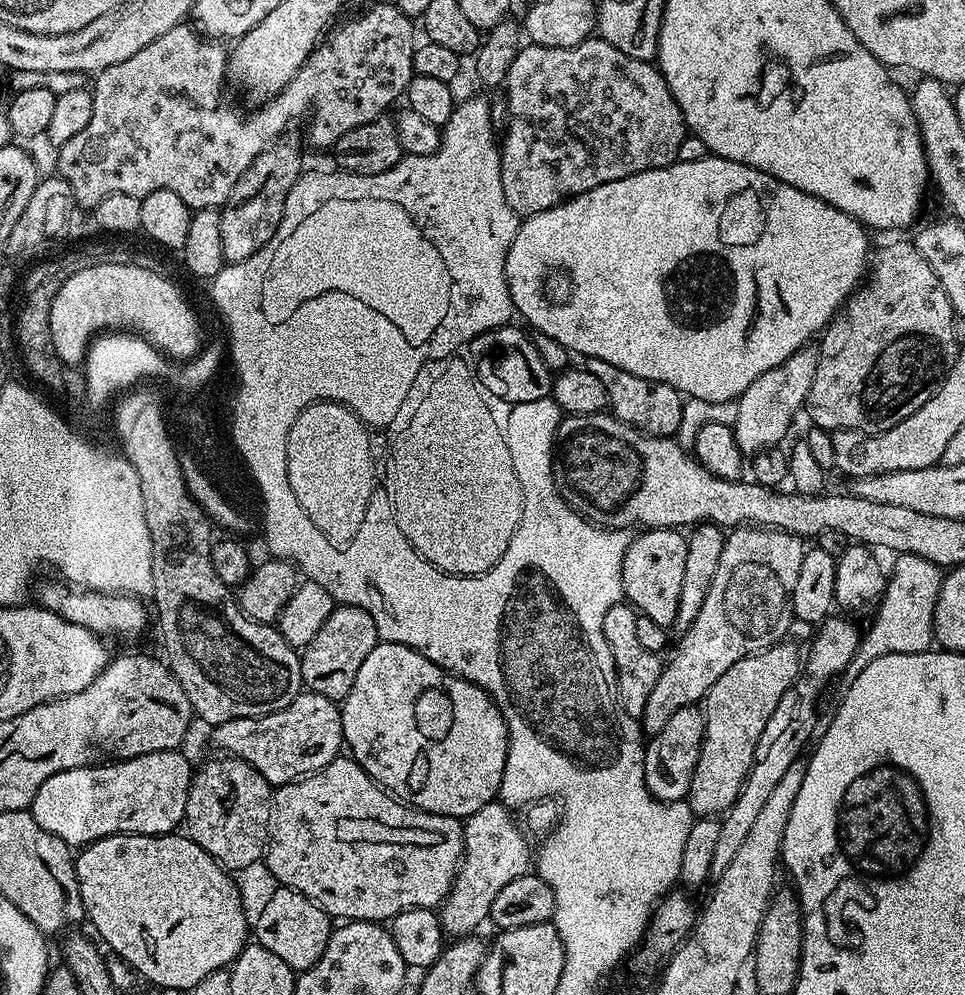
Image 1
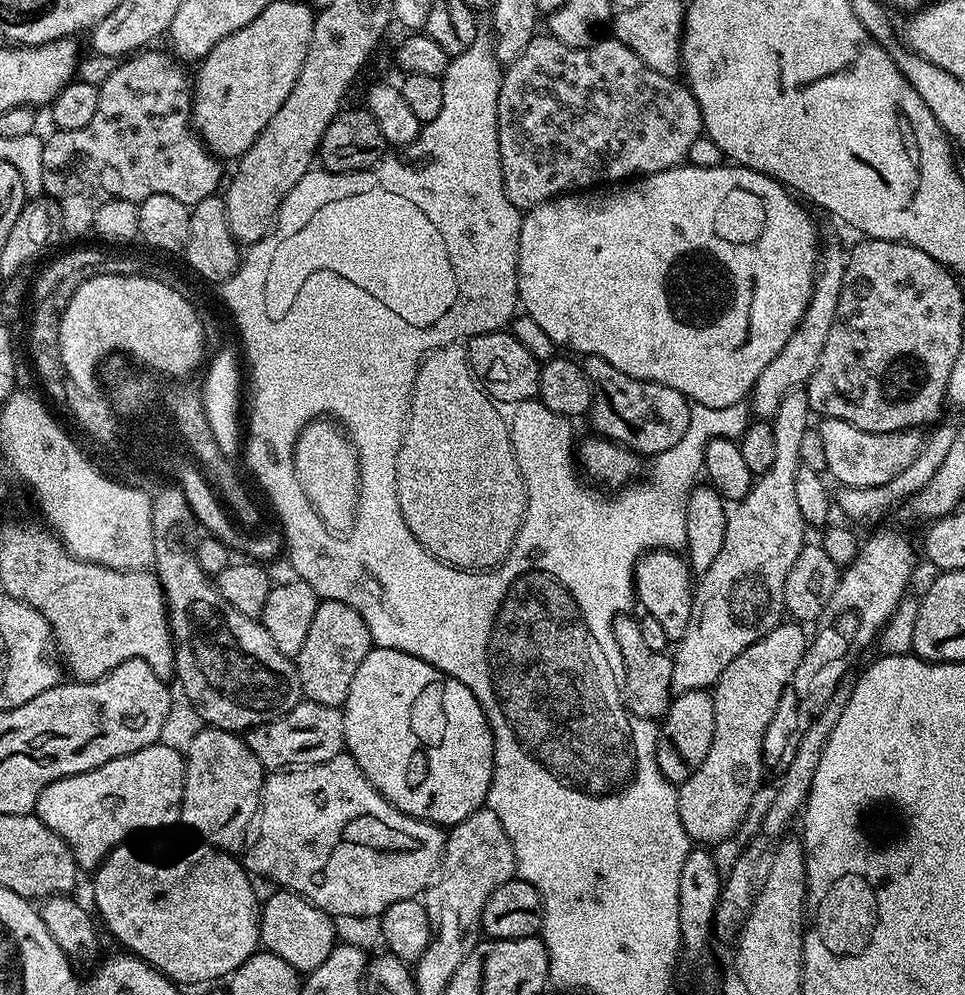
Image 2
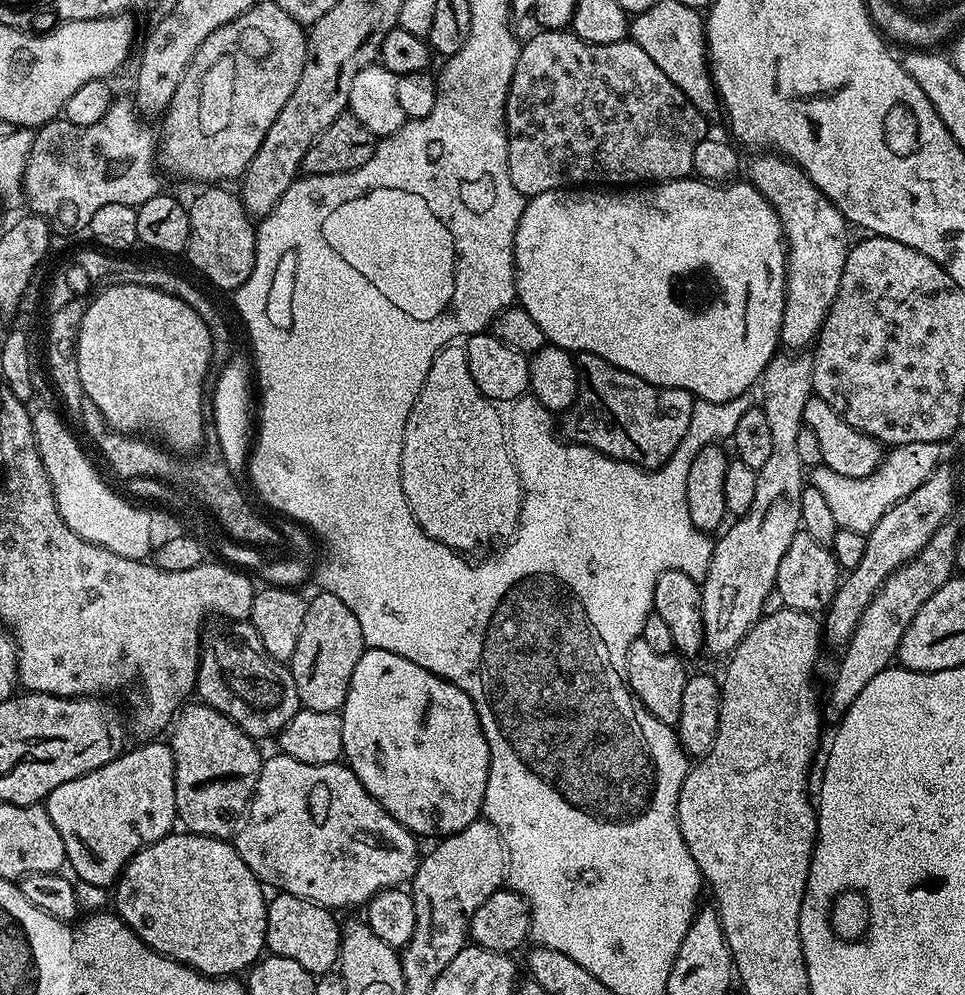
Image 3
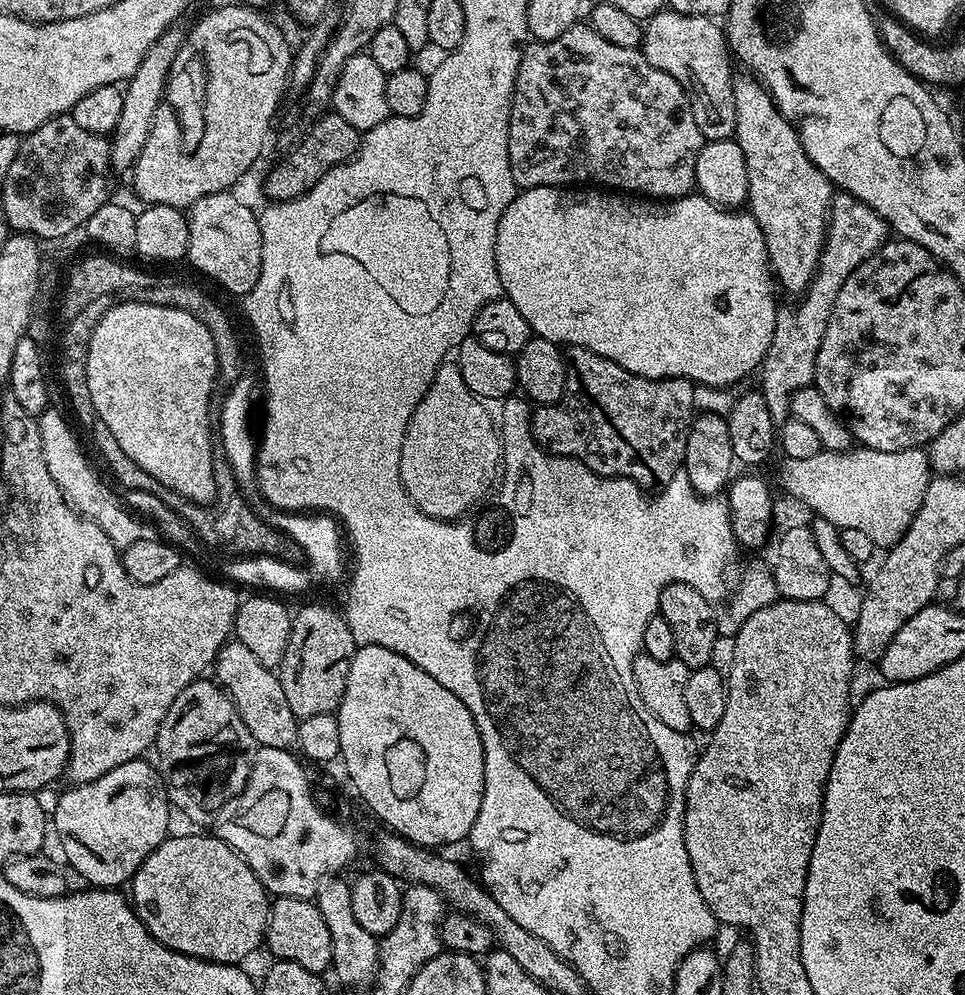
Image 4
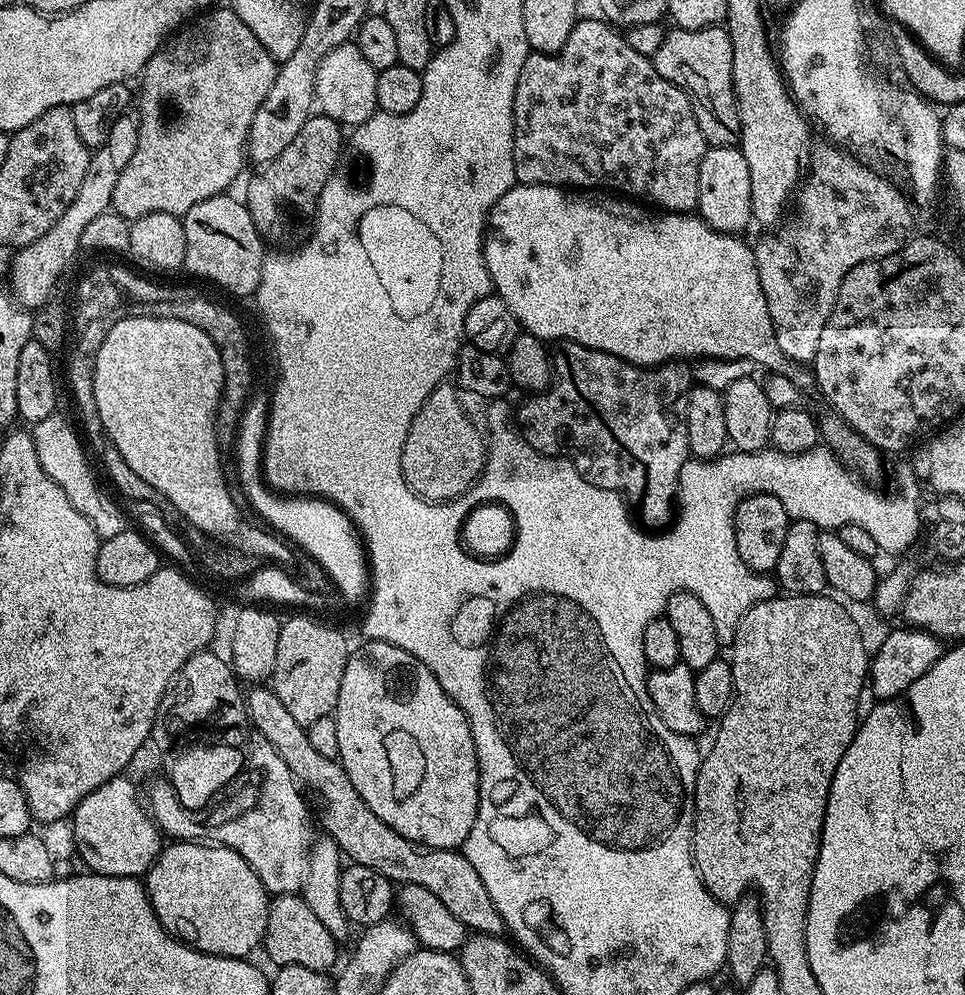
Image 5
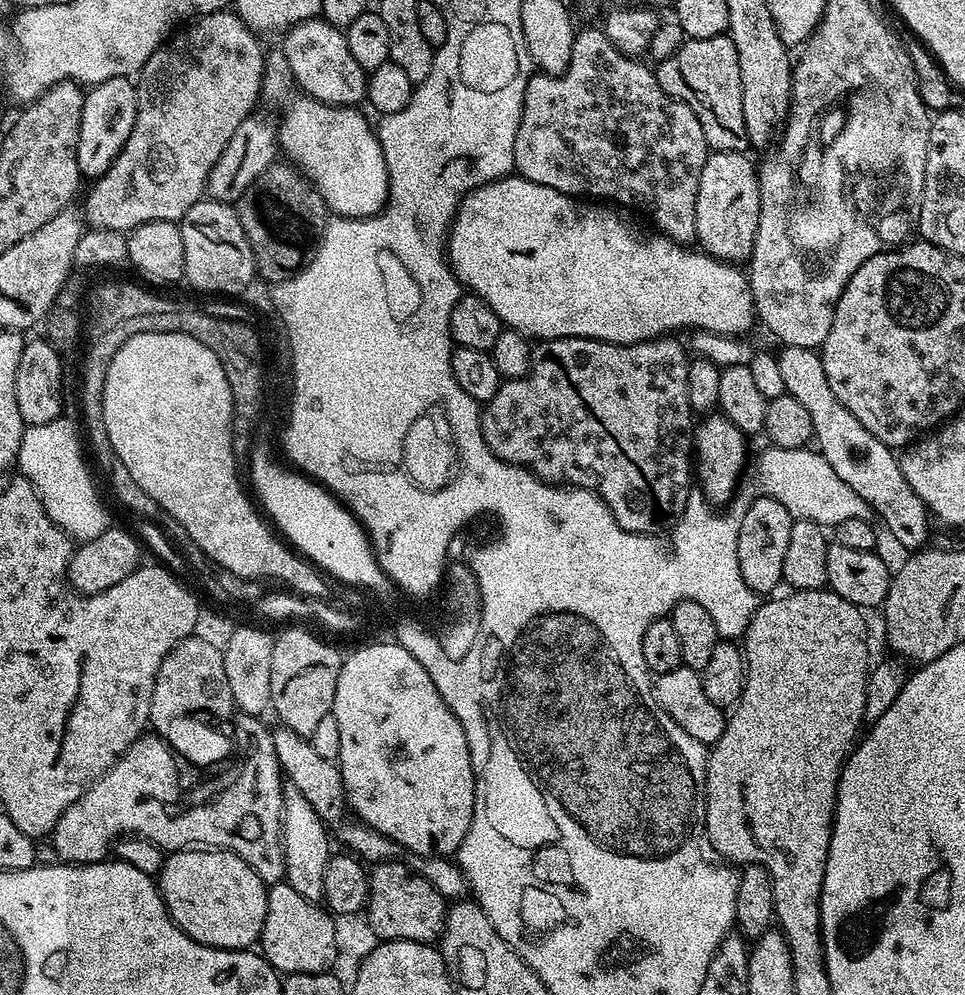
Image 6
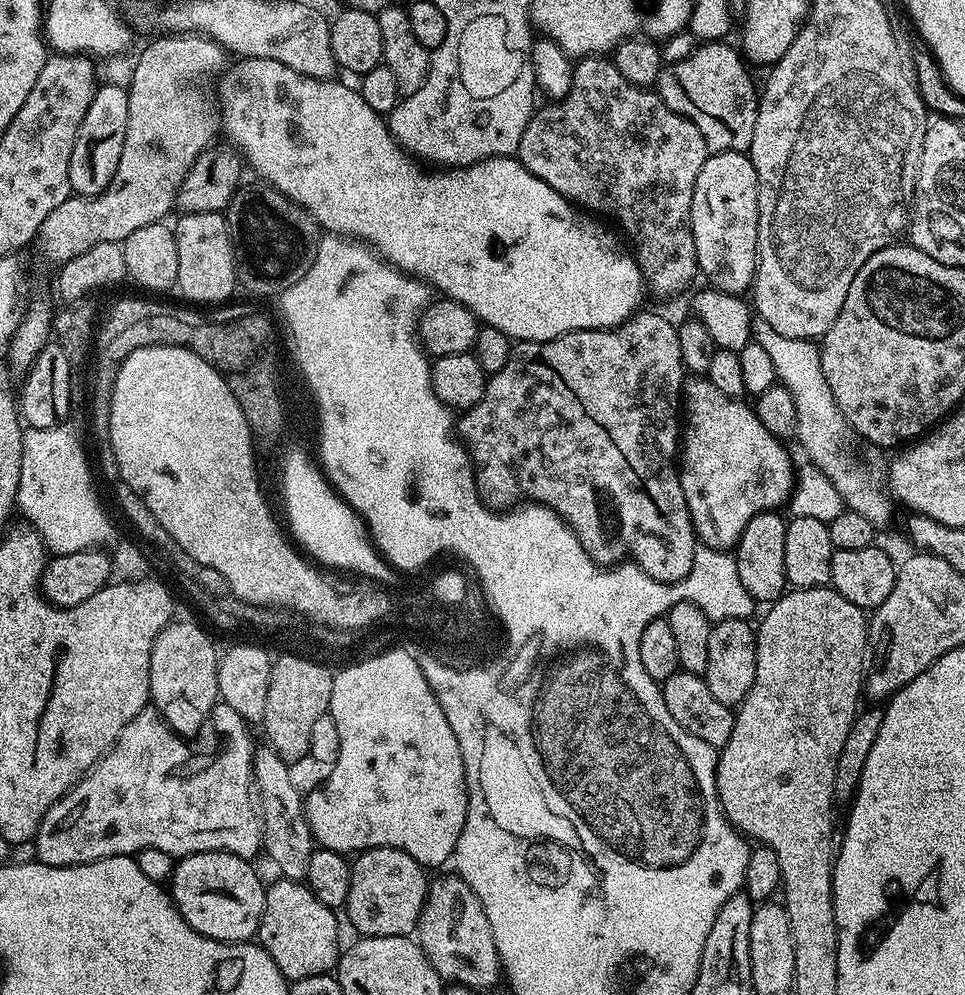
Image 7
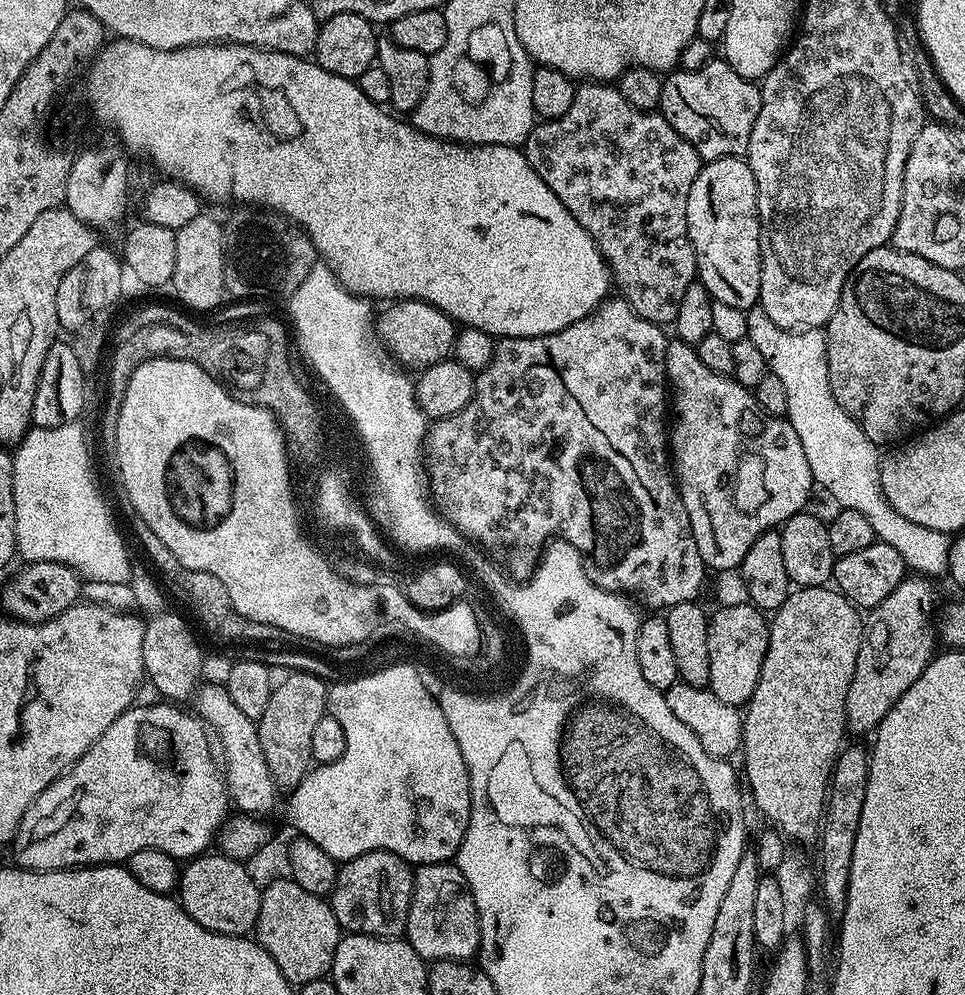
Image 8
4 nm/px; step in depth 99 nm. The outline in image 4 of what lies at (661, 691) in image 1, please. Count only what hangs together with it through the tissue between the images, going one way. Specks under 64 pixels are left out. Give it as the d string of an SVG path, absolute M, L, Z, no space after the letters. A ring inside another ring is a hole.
M833 203L828 216L828 231L824 234L820 265L816 267L808 289L799 297L800 305L793 312L777 311L774 338L758 369L758 391L764 395L770 418L778 426L789 419L790 398L794 390L809 387L816 379L818 346L822 346L822 334L826 334L826 322L830 322L830 310L834 310L834 298L838 298L842 282L846 282L852 271L875 254L890 236L888 223L879 214L865 204L847 203Z

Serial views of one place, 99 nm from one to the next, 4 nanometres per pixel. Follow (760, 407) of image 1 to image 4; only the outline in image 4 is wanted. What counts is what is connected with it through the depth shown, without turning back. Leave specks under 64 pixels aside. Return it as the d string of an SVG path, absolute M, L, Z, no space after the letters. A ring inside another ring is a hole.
M743 75L733 79L732 89L736 111L734 139L742 146L746 158L746 208L762 230L775 283L788 292L803 294L820 265L828 216L834 203L834 186L810 162L795 126L780 113L768 89L755 75Z

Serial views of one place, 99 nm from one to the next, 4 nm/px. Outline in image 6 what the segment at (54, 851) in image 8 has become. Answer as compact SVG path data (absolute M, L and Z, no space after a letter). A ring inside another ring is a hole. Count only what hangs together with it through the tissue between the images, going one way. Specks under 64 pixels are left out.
M240 712L235 717L236 720L236 736L234 735L234 752L240 755L240 761L232 768L232 773L225 780L204 780L201 784L196 784L193 788L187 788L184 780L180 777L180 768L176 765L178 756L176 752L169 747L167 741L160 738L156 734L145 734L140 736L133 744L126 749L124 755L117 760L116 765L112 767L100 779L94 781L88 789L82 794L82 798L78 798L78 802L74 802L62 814L62 818L58 818L58 822L54 826L50 843L56 847L56 852L61 861L69 864L94 864L98 860L103 860L109 855L110 849L121 839L128 838L135 834L137 837L146 838L149 844L157 844L161 850L183 850L186 848L215 848L225 852L233 852L235 856L240 856L245 860L252 869L264 879L265 885L271 886L279 884L284 880L284 851L280 845L280 833L282 831L282 817L284 814L284 790L282 787L282 773L280 763L278 762L278 754L274 750L274 738L272 737L272 728L264 725L265 722L261 717L251 716L245 712Z

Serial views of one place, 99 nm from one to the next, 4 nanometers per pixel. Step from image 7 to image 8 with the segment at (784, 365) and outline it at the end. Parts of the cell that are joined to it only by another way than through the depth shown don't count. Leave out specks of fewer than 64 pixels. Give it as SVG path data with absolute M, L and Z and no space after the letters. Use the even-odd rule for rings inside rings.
M757 306L747 309L748 334L746 339L762 350L762 358L770 361L771 375L782 378L786 386L786 419L794 426L794 434L806 450L806 462L810 462L812 479L837 500L840 508L858 510L874 526L877 541L894 546L902 554L905 565L913 573L925 578L937 578L948 572L949 533L930 530L902 518L886 498L880 481L881 449L838 406L828 381L828 338L820 330L789 330L779 328Z

